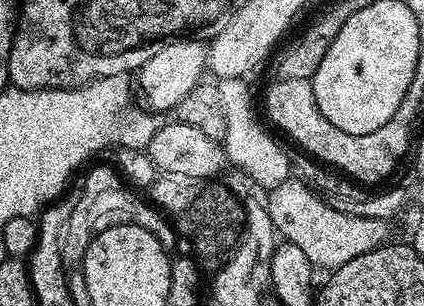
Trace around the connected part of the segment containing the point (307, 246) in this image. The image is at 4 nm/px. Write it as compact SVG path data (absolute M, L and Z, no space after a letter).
M295 176L281 182L266 197L265 205L276 231L284 241L298 245L317 268L337 269L355 256L382 245L389 236L386 221L345 214L325 202L304 179Z

